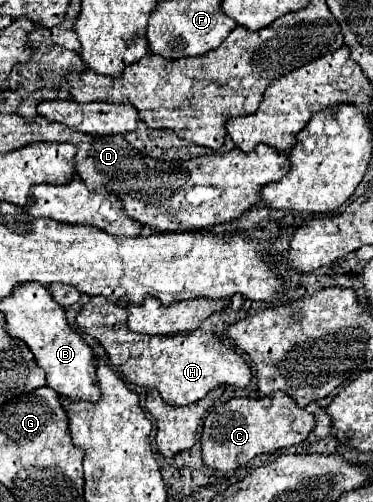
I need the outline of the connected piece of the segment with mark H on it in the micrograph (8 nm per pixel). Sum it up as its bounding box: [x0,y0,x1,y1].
[76,296,252,406]

